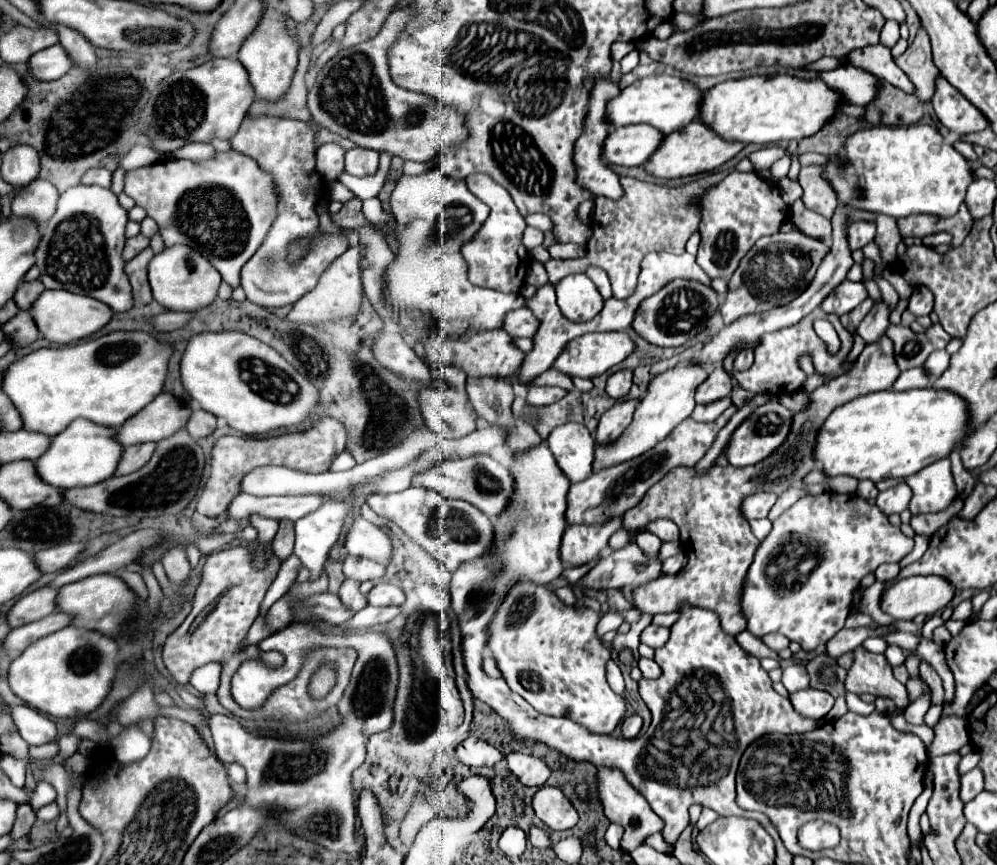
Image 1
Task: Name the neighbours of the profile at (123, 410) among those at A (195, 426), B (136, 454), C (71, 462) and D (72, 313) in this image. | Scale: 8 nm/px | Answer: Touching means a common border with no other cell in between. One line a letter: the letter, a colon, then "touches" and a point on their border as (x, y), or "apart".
A: apart
B: apart
C: touches (84, 419)
D: touches (72, 342)

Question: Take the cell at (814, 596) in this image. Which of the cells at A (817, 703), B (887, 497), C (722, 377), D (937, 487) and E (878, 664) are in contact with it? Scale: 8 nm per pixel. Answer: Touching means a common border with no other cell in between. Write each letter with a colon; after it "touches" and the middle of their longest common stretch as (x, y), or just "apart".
A: apart
B: touches (880, 510)
C: apart
D: apart
E: apart

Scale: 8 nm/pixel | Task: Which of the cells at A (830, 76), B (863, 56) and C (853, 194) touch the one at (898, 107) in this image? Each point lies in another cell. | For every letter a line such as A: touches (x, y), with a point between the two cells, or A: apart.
A: touches (875, 92)
B: touches (895, 85)
C: touches (893, 125)

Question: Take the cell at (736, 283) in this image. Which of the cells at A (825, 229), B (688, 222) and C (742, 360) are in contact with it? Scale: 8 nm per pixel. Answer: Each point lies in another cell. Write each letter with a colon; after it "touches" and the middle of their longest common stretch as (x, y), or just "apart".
A: touches (801, 232)
B: apart
C: apart

